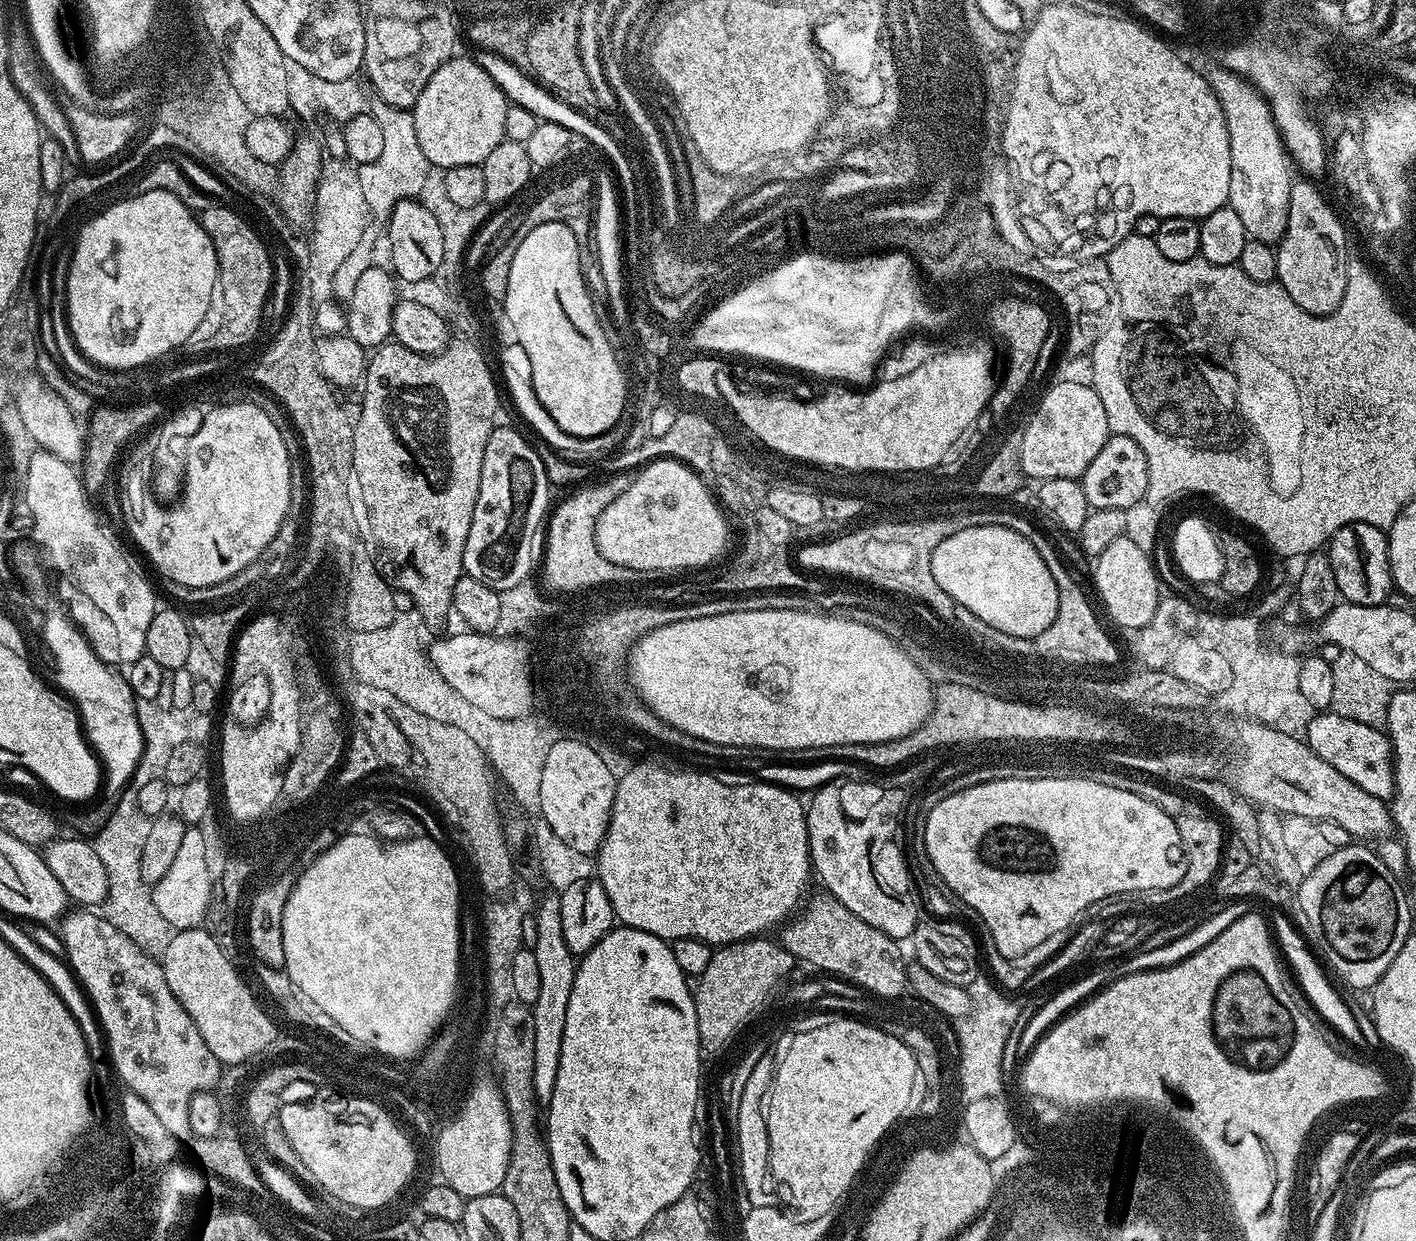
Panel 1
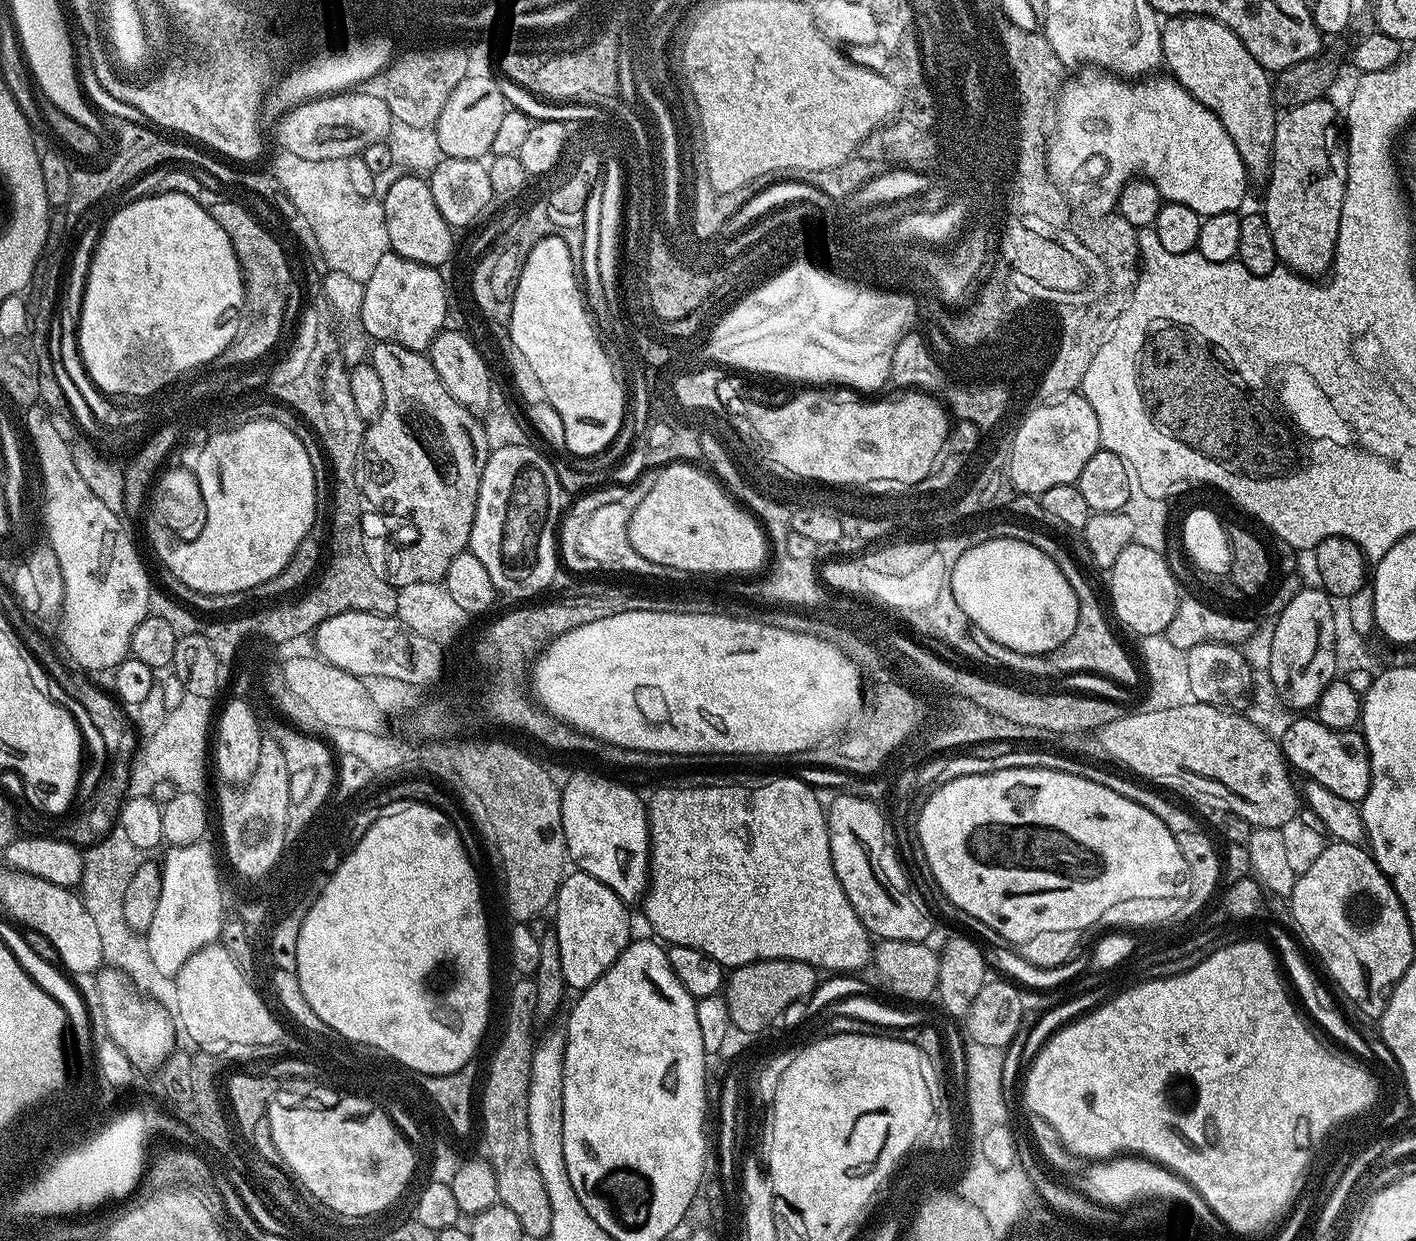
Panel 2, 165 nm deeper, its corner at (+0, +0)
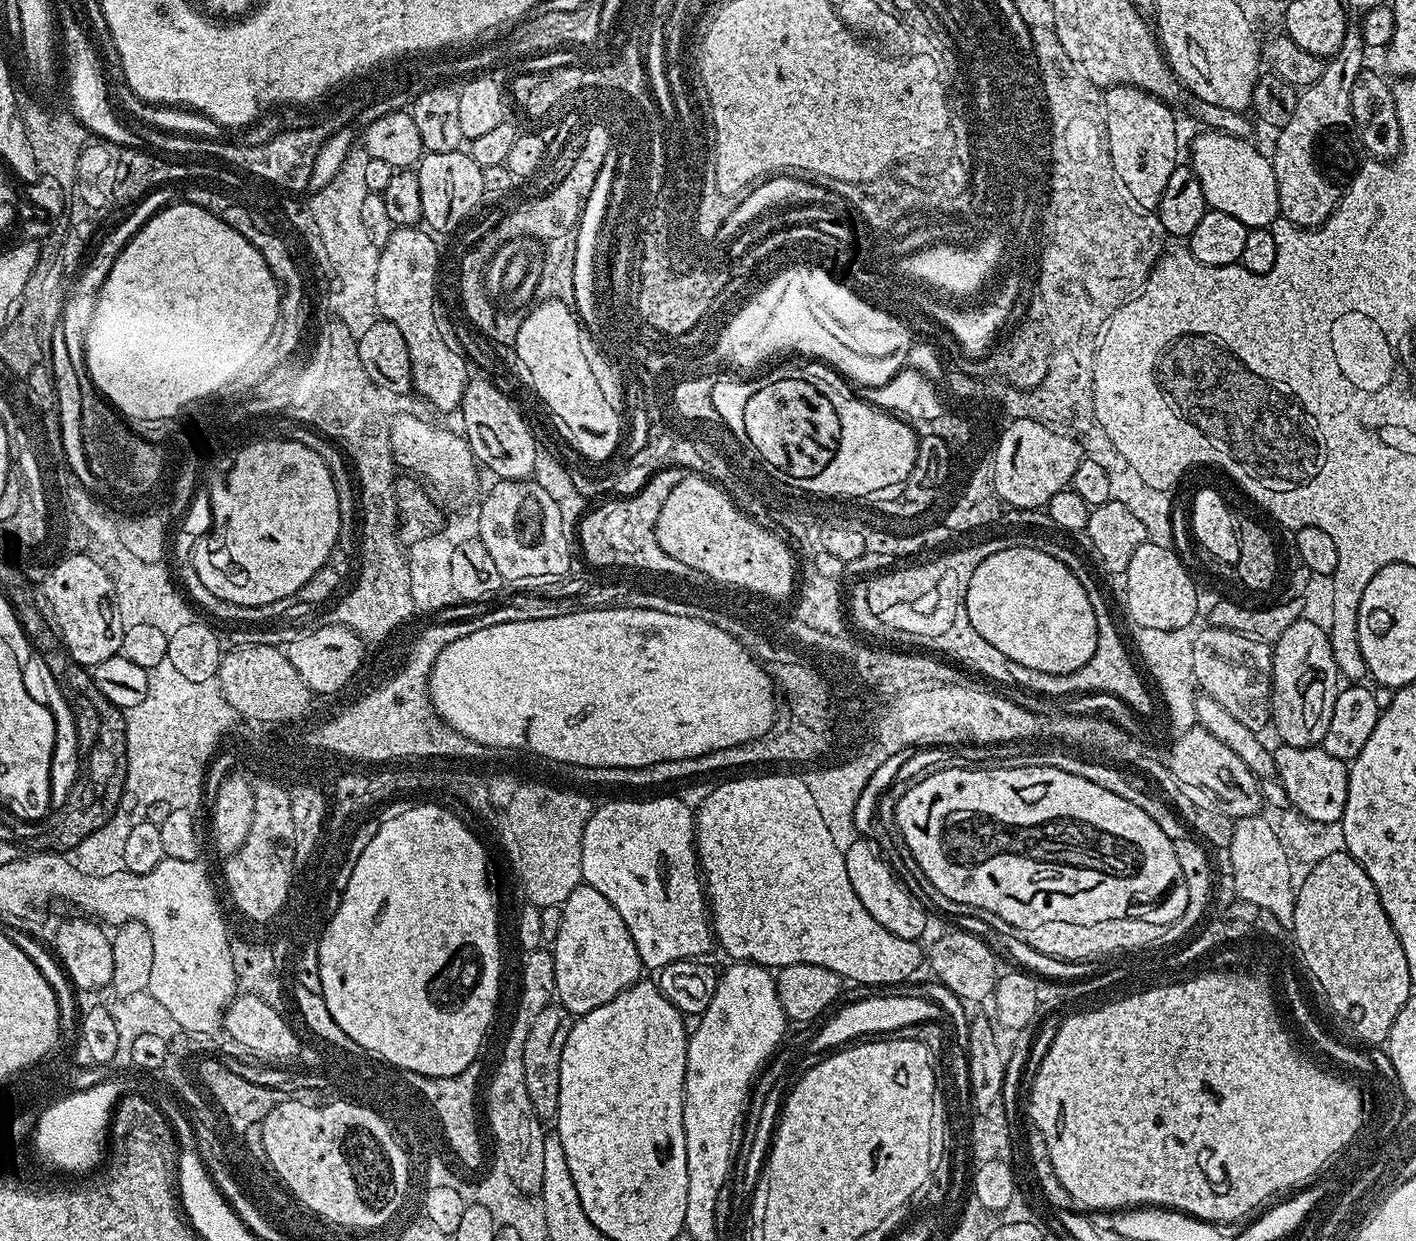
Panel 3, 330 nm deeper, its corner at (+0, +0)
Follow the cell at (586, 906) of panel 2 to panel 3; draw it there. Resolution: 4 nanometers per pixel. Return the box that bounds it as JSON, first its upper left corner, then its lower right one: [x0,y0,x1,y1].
[550,882,642,1017]

